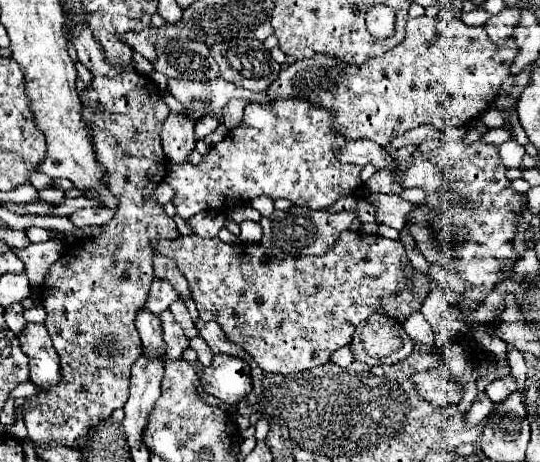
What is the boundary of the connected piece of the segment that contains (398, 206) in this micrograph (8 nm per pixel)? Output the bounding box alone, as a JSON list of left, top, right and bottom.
[367,193,413,231]

